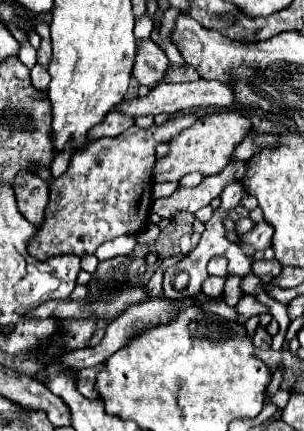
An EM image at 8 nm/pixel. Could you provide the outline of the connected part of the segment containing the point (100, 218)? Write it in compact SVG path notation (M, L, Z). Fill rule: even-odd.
M187 113L159 127L151 125L149 129L133 125L127 133L93 139L83 145L83 149L75 151L69 169L51 185L45 221L37 229L35 241L31 241L31 255L39 259L65 253L83 257L85 253L95 253L95 249L109 239L139 235L147 225L153 201L151 187L155 149L161 143L169 143L185 127L191 127L197 117L199 113Z

